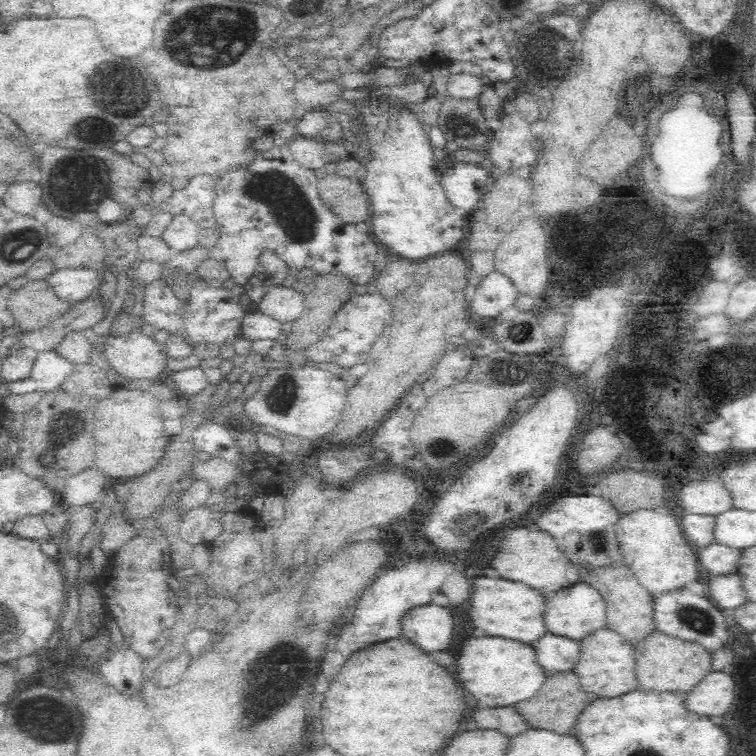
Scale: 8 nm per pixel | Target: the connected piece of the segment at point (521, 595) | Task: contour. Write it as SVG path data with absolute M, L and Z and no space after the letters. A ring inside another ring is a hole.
M476 576L472 582L472 594L468 598L468 618L472 626L480 628L488 636L504 636L510 640L532 644L546 634L546 628L542 624L544 602L542 596L526 584L504 578Z

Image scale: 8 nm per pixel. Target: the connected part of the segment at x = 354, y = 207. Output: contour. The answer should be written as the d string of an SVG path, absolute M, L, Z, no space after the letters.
M336 173L323 174L317 183L324 204L344 222L356 225L371 219L371 205L363 186Z

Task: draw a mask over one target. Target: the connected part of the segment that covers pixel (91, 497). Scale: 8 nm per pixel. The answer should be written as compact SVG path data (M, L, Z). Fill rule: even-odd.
M88 468L80 474L68 478L60 496L60 502L68 507L84 506L100 500L109 486L106 486L106 476L98 468Z

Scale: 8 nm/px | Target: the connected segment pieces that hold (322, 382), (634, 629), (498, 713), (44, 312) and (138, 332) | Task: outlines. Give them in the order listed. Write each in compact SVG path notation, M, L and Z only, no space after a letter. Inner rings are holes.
M300 364L288 369L267 369L266 374L259 378L258 391L244 401L242 410L243 416L251 420L256 429L270 430L285 439L302 440L305 444L308 438L320 440L338 424L348 390L336 374Z
M604 566L604 568L592 568L586 574L582 574L582 582L590 584L598 594L602 596L605 604L606 628L622 634L628 640L642 640L654 630L652 618L652 596L642 588L632 572L626 566Z
M502 706L502 708L476 708L472 712L472 722L476 728L482 730L498 730L502 734L514 736L524 732L528 728L526 719L522 720L522 715L516 712L512 706Z
M41 279L25 281L21 287L13 290L8 310L19 331L33 331L62 316L69 306L70 303L58 299L45 279Z
M141 327L121 334L108 335L105 340L105 369L129 380L156 380L167 369L168 351L153 335L144 334Z

